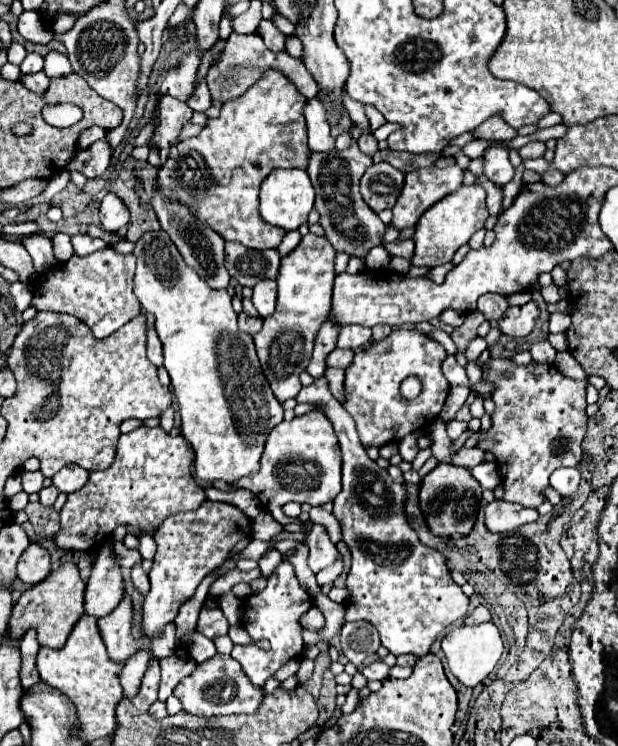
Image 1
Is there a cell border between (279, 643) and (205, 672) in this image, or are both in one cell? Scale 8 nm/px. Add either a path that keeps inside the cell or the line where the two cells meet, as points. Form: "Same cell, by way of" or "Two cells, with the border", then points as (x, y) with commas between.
Two cells, with the border (230, 655), (242, 666), (244, 673), (254, 684), (254, 687), (262, 688)

